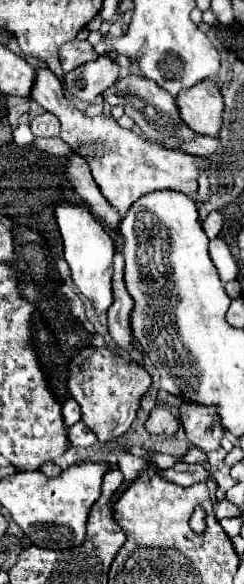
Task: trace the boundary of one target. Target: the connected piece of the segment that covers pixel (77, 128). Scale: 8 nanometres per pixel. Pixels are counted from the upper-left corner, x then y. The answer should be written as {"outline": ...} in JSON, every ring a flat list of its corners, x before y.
{"outline":[[37,69,33,99,61,121,61,139,89,163,95,183,99,185,103,197,119,211,121,219,141,195,153,191,171,189,195,197,197,175,207,173,209,169,207,157,201,159,189,153,181,153,179,149,167,149,153,141,147,141,145,137,119,127,111,117,99,115,95,119,87,119,87,115,79,111,69,97,65,97,63,83,49,69]]}

